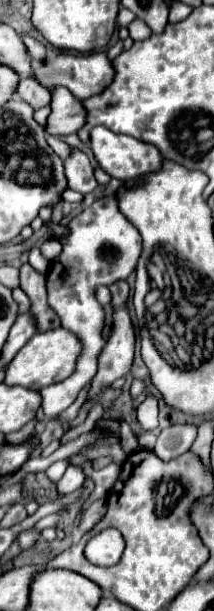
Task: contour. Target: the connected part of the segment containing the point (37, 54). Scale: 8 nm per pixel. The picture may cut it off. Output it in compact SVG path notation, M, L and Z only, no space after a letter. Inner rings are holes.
M24 35L23 43L27 49L27 55L35 62L41 62L46 57L46 47L36 39Z

